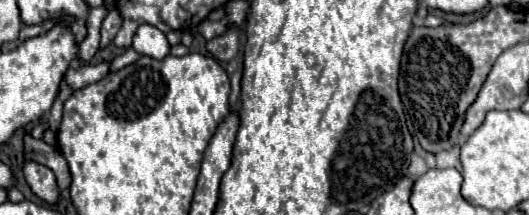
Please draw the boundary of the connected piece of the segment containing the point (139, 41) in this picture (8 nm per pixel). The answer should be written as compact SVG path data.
M140 26L134 34L132 48L138 54L150 56L154 60L164 60L170 54L170 44L168 44L166 36L160 30L156 30L154 26Z

